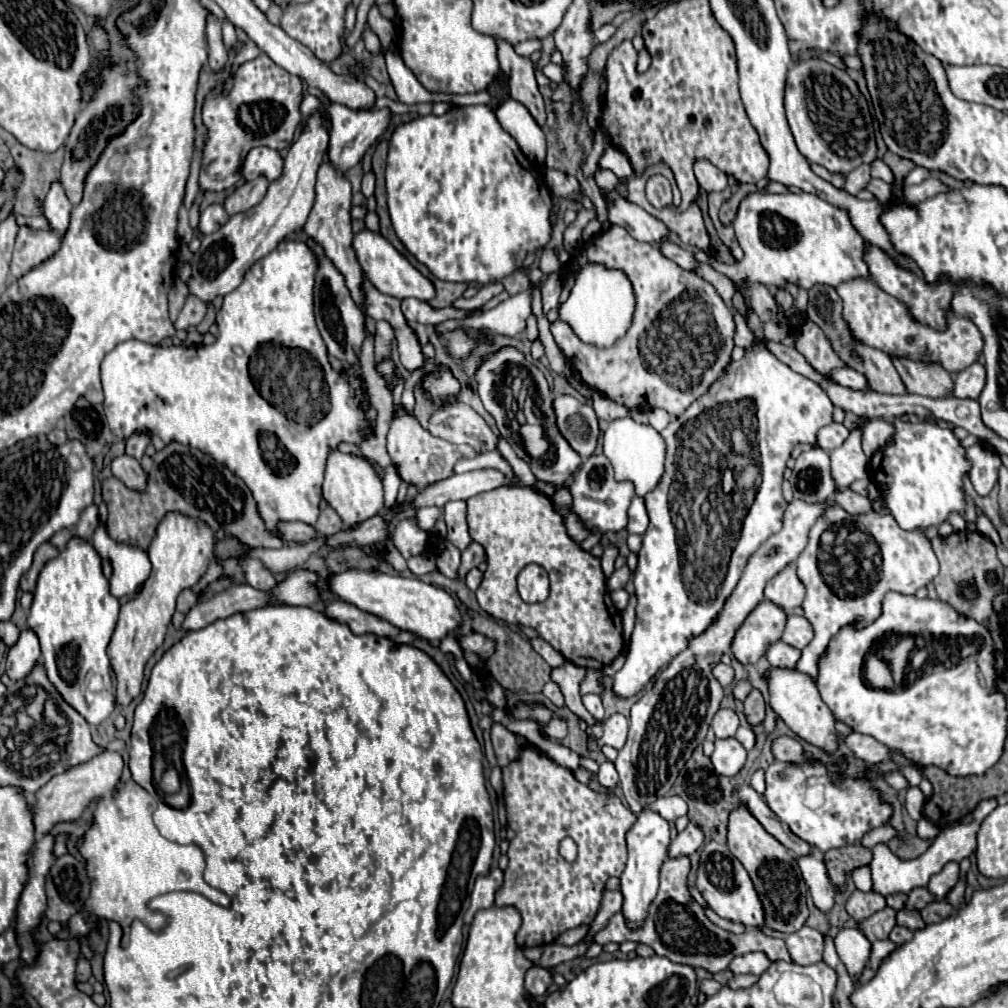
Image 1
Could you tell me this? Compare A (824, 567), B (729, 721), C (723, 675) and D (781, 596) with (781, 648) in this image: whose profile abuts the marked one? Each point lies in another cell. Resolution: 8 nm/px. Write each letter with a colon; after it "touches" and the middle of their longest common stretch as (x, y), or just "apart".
A: touches (798, 658)
B: apart
C: apart
D: apart

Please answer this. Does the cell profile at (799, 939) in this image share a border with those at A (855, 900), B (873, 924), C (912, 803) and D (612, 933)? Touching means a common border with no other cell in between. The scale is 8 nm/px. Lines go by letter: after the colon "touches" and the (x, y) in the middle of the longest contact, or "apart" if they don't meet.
A: apart
B: apart
C: apart
D: touches (787, 949)

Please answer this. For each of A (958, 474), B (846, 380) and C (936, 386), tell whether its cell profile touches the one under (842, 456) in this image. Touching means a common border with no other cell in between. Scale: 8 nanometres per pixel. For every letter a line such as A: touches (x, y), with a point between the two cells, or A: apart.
A: touches (870, 468)
B: apart
C: apart

